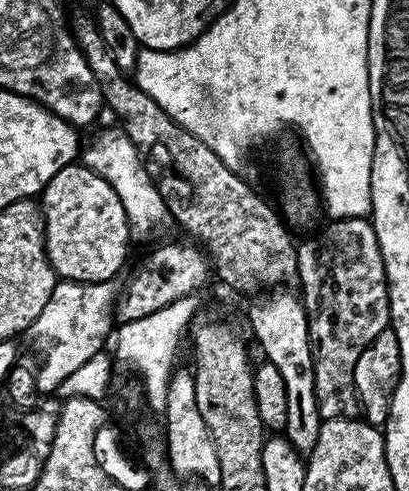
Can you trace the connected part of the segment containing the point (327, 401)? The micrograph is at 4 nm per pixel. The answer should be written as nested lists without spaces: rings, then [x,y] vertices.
[[[340,217],[327,224],[331,225],[325,226],[312,241],[300,240],[297,245],[297,285],[300,285],[303,310],[307,312],[311,351],[315,354],[313,387],[317,391],[317,411],[323,421],[360,416],[353,367],[357,367],[361,351],[391,323],[385,263],[370,220]]]

